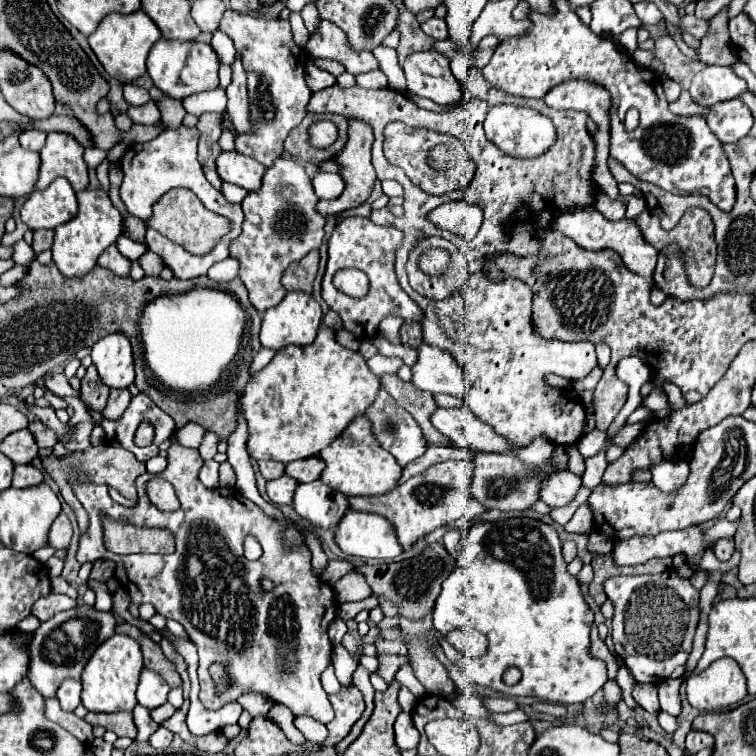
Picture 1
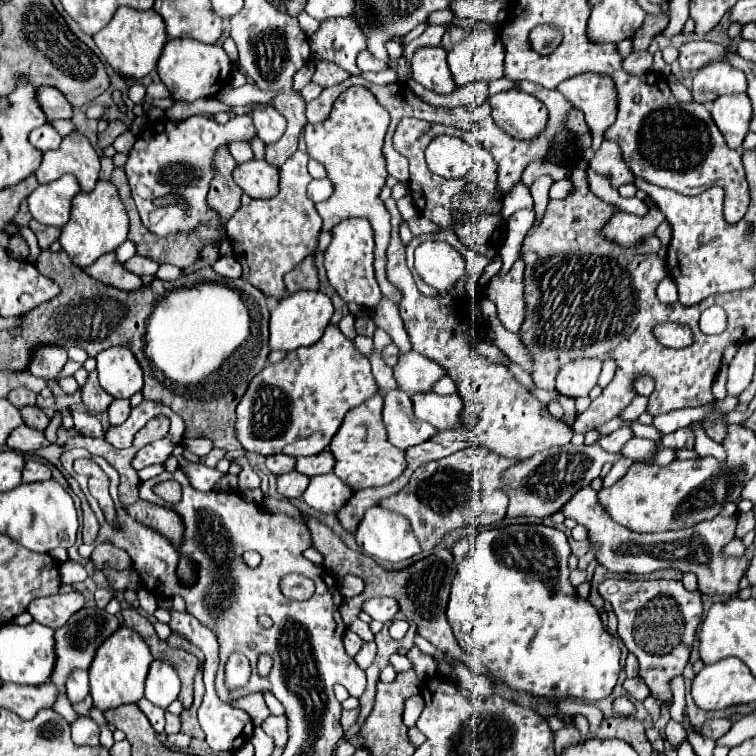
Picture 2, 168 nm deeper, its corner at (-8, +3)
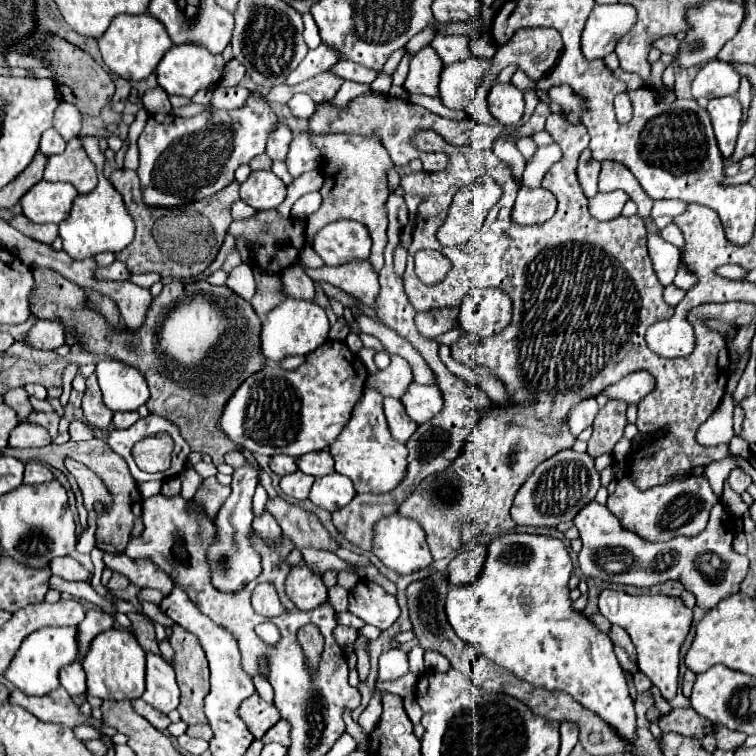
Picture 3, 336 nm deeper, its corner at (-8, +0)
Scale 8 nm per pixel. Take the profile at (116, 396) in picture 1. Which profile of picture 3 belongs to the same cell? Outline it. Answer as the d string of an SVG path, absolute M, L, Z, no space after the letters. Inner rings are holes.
M114 412L112 426L114 428L130 428L138 420L138 412Z

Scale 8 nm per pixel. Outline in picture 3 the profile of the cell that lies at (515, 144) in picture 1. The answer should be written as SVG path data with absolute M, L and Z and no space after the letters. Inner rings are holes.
M496 84L488 92L488 110L490 114L506 128L520 124L524 116L524 98L522 92L508 84Z

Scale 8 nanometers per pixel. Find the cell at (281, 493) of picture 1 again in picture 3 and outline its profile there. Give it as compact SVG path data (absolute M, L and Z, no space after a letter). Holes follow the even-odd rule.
M294 472L294 474L288 474L280 480L280 488L284 494L296 498L296 500L306 500L308 498L308 492L314 484L314 476L308 476L304 472Z

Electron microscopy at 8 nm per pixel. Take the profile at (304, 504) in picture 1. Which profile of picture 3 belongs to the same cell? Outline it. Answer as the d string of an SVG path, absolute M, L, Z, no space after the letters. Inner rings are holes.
M334 472L328 476L316 478L316 482L312 484L312 490L310 490L310 500L316 506L334 512L334 510L346 506L354 498L354 494L356 492L354 492L352 480Z

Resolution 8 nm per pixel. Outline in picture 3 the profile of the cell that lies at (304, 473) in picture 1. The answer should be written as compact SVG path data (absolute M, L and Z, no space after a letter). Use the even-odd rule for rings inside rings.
M320 450L320 452L312 452L312 454L300 456L298 458L298 468L304 474L320 478L320 476L326 476L326 474L334 472L334 460L332 460L328 450Z

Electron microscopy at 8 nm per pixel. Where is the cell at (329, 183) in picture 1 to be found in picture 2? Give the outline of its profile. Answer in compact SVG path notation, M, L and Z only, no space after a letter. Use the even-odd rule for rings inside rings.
M314 179L308 183L308 197L314 203L326 201L332 195L332 183L328 179Z

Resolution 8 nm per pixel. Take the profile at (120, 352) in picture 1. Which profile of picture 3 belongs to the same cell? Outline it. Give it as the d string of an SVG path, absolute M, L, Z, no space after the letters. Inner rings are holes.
M102 360L96 364L98 384L104 404L114 412L130 412L148 400L148 384L142 372L118 360Z

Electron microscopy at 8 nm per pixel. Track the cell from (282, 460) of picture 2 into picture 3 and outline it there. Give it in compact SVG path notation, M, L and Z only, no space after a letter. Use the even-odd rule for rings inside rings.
M272 456L270 470L278 476L286 476L286 474L294 474L298 470L298 466L296 466L296 460L292 456Z

